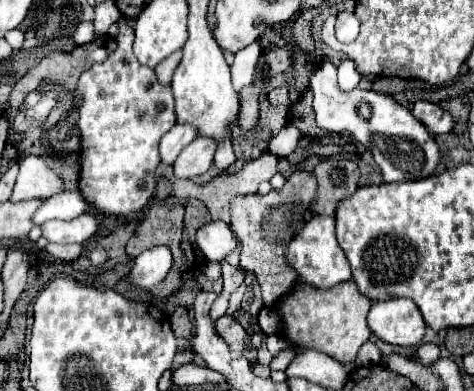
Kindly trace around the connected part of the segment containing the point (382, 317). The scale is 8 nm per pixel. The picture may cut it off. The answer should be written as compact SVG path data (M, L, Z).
M410 299L374 301L368 313L370 331L384 343L418 345L424 337L426 323Z

